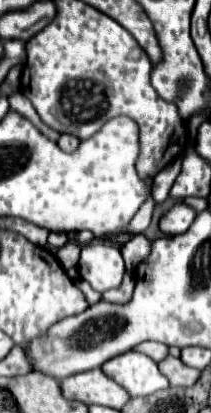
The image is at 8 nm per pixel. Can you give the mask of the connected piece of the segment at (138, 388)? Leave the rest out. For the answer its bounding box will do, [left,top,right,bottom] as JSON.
[101,350,169,396]

